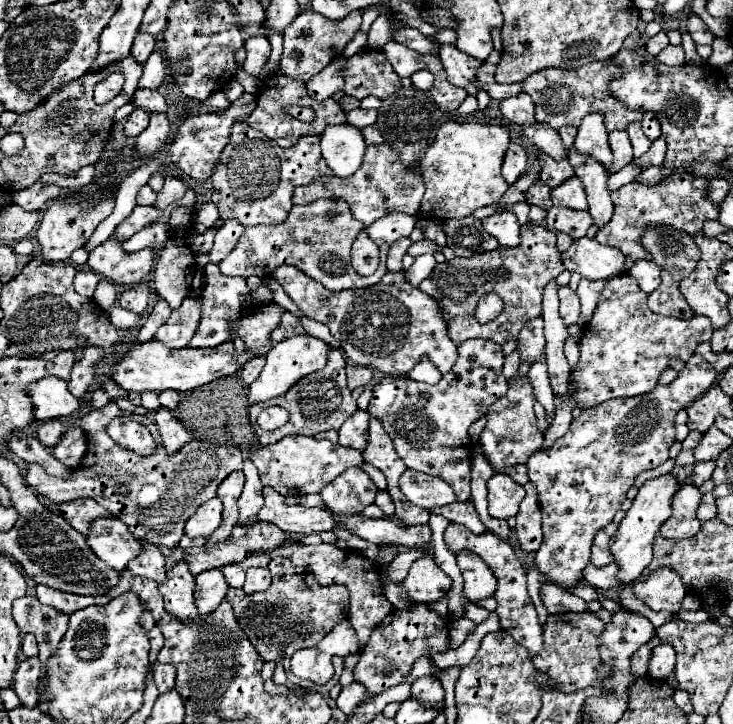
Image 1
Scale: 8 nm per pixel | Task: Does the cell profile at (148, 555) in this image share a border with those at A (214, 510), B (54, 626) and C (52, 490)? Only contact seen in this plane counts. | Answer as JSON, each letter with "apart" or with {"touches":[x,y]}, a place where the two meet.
{"A":"apart","B":"apart","C":{"touches":[150,542]}}

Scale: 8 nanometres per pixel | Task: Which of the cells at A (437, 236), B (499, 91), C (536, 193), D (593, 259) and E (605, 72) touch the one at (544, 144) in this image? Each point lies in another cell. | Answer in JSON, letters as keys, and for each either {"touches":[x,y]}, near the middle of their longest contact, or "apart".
{"A":"apart","B":"apart","C":"apart","D":"apart","E":{"touches":[547,124]}}

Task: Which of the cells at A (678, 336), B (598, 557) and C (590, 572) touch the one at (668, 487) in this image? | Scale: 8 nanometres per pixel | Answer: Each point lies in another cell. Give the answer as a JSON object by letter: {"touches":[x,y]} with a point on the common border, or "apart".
{"A":"apart","B":{"touches":[609,545]},"C":{"touches":[617,573]}}

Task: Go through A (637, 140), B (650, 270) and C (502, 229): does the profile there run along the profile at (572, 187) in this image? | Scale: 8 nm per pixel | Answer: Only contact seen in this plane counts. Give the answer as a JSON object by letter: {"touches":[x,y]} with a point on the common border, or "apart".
{"A":"apart","B":"apart","C":"apart"}

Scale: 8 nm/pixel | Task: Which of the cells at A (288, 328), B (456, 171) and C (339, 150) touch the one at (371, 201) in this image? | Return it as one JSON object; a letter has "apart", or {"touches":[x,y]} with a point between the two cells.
{"A":"apart","B":{"touches":[423,184]},"C":{"touches":[357,169]}}

